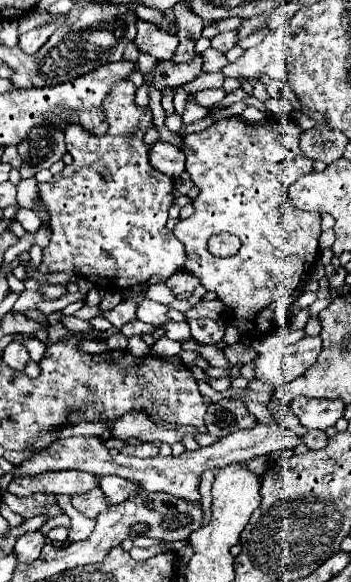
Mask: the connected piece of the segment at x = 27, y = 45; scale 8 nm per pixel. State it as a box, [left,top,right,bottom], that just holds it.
[19,23,61,53]

